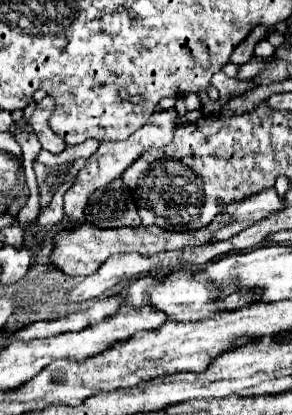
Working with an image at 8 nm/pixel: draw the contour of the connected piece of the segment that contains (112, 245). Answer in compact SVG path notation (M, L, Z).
M220 215L220 221L212 221L208 227L196 229L196 231L184 231L184 233L170 233L160 227L120 227L120 229L98 229L92 223L82 223L74 229L60 231L56 235L56 249L52 253L52 263L70 277L86 277L92 275L92 271L98 271L98 267L116 253L140 253L140 255L154 255L160 251L172 251L182 249L188 245L206 245L212 241L214 233L222 229L224 225L232 223L228 215Z

